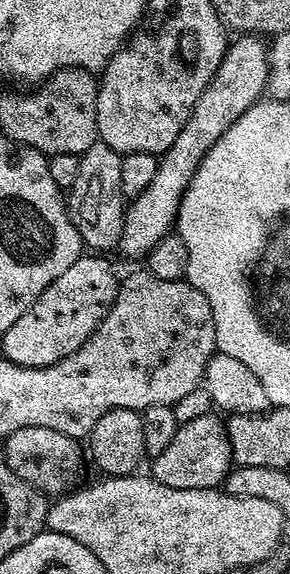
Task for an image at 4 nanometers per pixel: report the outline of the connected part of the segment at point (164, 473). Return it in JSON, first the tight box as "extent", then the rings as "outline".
{"extent":[151,413,233,490],"outline":[[[215,413],[181,423],[168,448],[151,461],[151,477],[170,488],[213,490],[221,487],[233,466],[232,449],[223,419]]]}

